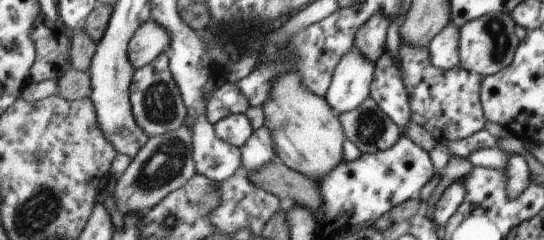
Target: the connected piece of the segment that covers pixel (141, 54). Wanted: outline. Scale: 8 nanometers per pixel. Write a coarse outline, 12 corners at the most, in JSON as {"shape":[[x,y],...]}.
{"shape":[[154,19],[134,35],[129,59],[138,70],[171,46],[171,36]]}

